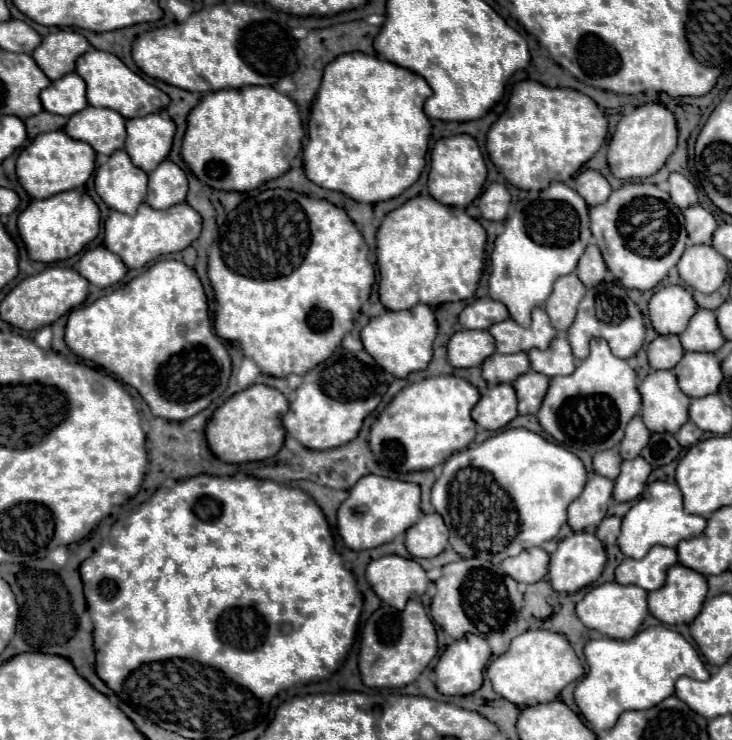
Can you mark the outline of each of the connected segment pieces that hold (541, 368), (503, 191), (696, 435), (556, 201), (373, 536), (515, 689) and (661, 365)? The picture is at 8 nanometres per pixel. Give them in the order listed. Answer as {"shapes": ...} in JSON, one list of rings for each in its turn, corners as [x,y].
{"shapes":[[[[560,337],[554,339],[546,351],[532,349],[528,353],[528,357],[530,357],[532,369],[542,375],[548,375],[548,377],[570,375],[576,369],[576,361],[570,351],[570,345],[566,339],[560,339]]],[[[490,183],[480,195],[478,207],[488,221],[504,221],[510,207],[510,193],[502,183]]],[[[684,423],[684,427],[680,427],[680,431],[676,433],[676,439],[678,439],[678,443],[682,445],[682,447],[690,447],[690,445],[694,445],[698,439],[702,437],[702,431],[694,425],[694,423]]],[[[550,183],[548,189],[518,201],[506,221],[506,229],[494,241],[490,297],[504,303],[516,323],[528,327],[532,309],[544,305],[558,277],[576,269],[590,239],[588,205],[568,185]]],[[[364,475],[350,489],[350,497],[338,507],[338,533],[344,539],[346,547],[350,547],[354,551],[372,549],[372,547],[390,543],[396,535],[402,535],[408,527],[412,527],[412,523],[416,523],[416,519],[420,519],[420,515],[422,515],[422,511],[420,511],[420,487],[416,483],[388,479],[388,477],[380,477],[380,475]]],[[[538,629],[538,631],[526,631],[514,637],[510,643],[510,649],[504,655],[496,657],[486,669],[486,673],[492,681],[494,691],[522,709],[522,707],[558,699],[560,691],[568,683],[584,675],[584,667],[564,635]]],[[[660,335],[648,345],[648,361],[652,369],[672,369],[682,359],[684,347],[676,335]]]]}

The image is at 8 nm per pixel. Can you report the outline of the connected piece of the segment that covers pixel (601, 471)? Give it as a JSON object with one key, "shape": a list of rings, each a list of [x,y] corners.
{"shape":[[[608,449],[608,451],[600,451],[594,455],[594,471],[598,475],[604,475],[608,479],[616,479],[620,473],[620,453],[618,449]]]}

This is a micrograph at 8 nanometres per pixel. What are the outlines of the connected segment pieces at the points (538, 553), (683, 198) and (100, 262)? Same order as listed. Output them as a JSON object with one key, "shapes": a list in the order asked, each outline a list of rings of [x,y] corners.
{"shapes":[[[[532,547],[516,557],[504,559],[502,569],[506,575],[520,583],[536,583],[548,573],[548,561],[550,557],[542,547]]],[[[670,173],[668,183],[670,183],[670,197],[680,209],[686,209],[698,203],[694,185],[682,173]]],[[[106,247],[90,249],[78,261],[78,273],[102,289],[120,283],[126,271],[128,267],[124,265],[124,261],[116,253],[108,251]]]]}

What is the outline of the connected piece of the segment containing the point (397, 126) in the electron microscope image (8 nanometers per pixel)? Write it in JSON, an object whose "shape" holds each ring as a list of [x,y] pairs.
{"shape":[[[360,51],[336,57],[324,67],[324,79],[312,107],[308,143],[304,147],[306,177],[324,189],[340,191],[360,203],[374,205],[378,201],[398,197],[420,177],[426,165],[432,125],[424,115],[424,101],[430,95],[432,89],[426,79],[406,67]]]}

